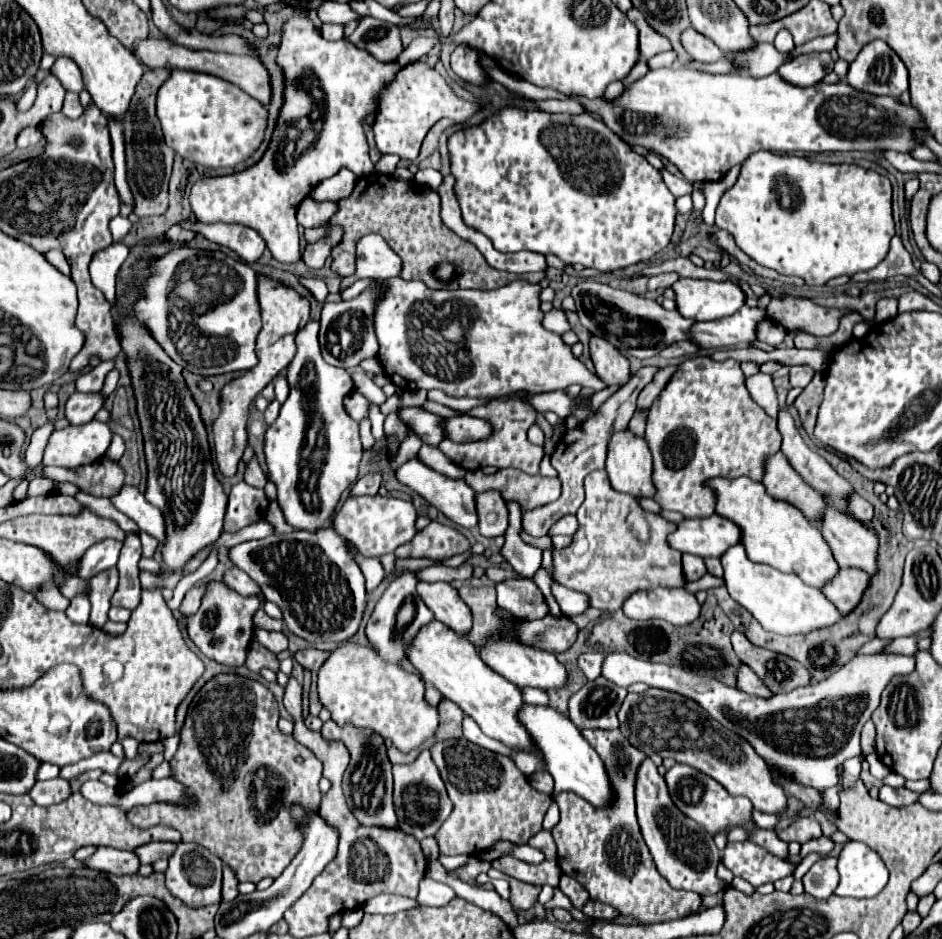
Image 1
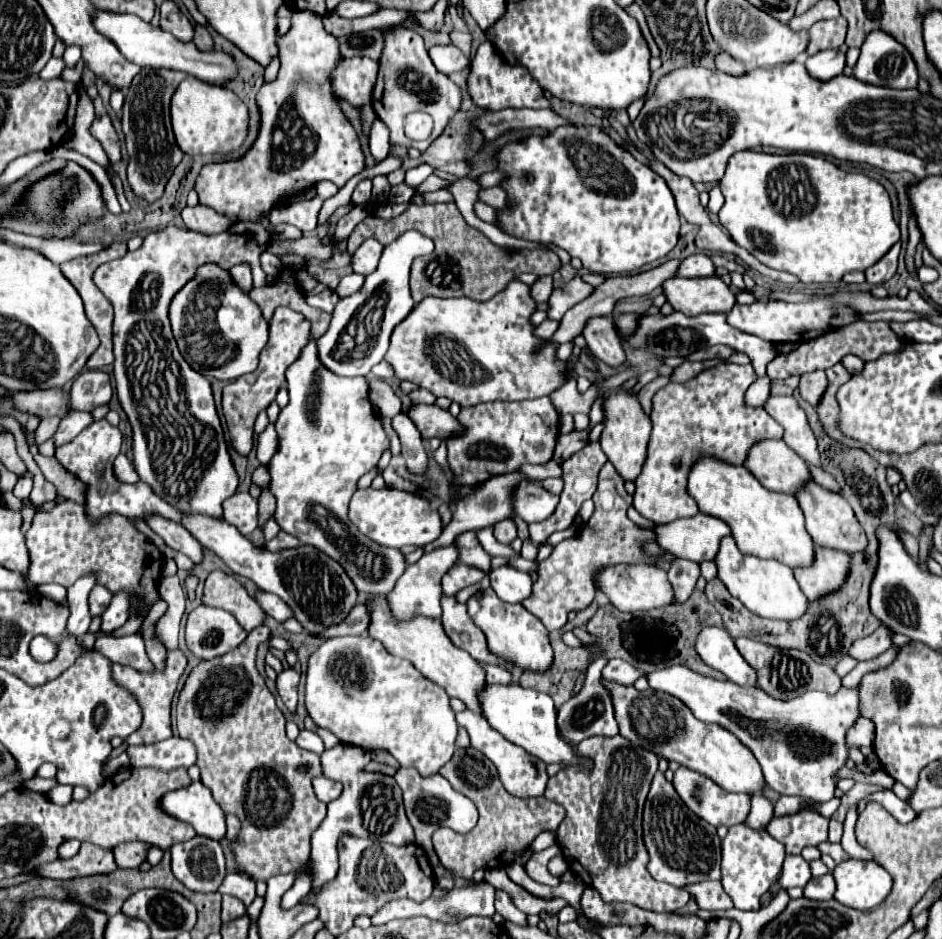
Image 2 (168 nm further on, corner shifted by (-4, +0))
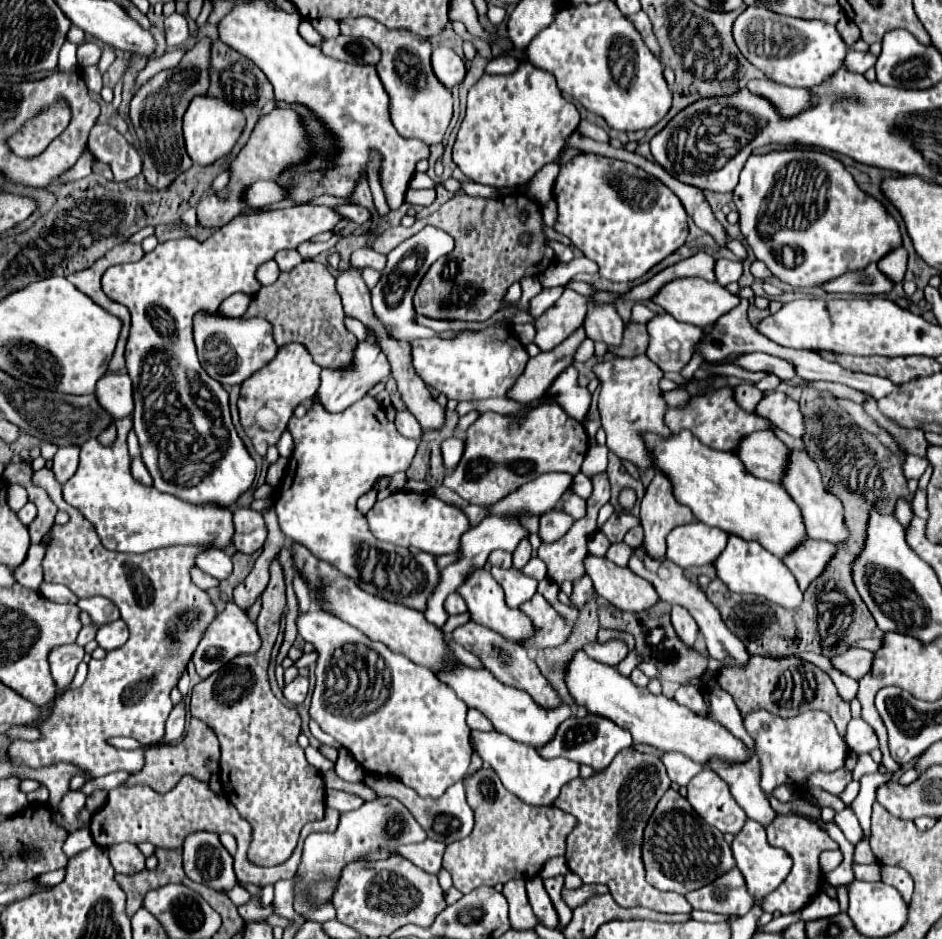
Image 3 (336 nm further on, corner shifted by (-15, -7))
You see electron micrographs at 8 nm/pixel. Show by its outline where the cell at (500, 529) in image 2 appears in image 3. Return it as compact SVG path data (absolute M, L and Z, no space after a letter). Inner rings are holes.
M525 537L517 545L517 549L513 551L513 567L515 569L521 569L529 559L531 559L531 545L529 545L529 539Z

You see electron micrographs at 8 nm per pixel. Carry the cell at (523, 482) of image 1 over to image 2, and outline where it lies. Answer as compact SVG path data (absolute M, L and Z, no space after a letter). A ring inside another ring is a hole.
M522 482L514 494L514 512L526 522L542 522L556 510L558 496L550 494L538 482Z

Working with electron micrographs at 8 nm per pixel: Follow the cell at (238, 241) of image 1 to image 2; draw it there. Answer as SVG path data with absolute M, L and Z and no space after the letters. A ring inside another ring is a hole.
M240 264L240 266L234 266L230 270L230 276L234 280L234 284L242 290L242 292L250 292L252 290L252 274L250 274L250 268L246 264Z

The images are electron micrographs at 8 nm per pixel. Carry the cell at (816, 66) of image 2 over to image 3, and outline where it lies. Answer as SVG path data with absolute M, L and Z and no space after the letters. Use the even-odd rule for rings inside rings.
M849 51L843 67L851 73L865 73L869 67L873 67L877 61L877 57L873 57L871 53L859 53L859 51Z

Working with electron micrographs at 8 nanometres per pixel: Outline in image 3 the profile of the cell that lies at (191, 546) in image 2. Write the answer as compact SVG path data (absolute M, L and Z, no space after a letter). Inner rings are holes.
M205 549L205 551L201 551L195 557L195 565L201 571L213 575L215 579L227 579L231 569L233 569L229 555L225 551L221 551L221 549Z

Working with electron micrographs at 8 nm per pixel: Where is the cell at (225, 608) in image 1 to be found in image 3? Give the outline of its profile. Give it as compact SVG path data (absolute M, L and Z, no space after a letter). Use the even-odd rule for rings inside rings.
M227 603L227 607L211 621L207 631L203 633L203 639L199 641L193 653L193 663L195 663L197 673L205 679L217 669L221 669L223 665L227 665L231 659L235 659L237 655L257 653L259 647L261 647L261 639L259 639L255 623L251 623L247 613L243 613L235 603Z

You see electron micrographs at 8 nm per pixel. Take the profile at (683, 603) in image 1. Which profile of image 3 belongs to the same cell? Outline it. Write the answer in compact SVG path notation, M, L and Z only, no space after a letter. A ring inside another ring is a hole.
M587 555L585 571L597 595L605 597L621 611L647 611L659 601L655 587L647 579L641 579L629 567L611 563L607 557Z

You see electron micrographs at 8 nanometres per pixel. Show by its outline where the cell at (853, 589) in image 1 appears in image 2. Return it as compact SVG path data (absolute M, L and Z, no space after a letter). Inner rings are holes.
M816 548L816 560L808 568L794 568L794 576L808 600L818 600L834 592L846 580L850 558L846 552L832 552L830 548Z

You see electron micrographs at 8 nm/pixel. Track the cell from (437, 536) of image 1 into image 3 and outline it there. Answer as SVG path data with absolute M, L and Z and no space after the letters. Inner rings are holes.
M493 551L489 555L489 563L493 567L501 567L501 569L509 569L511 567L511 553L507 551Z

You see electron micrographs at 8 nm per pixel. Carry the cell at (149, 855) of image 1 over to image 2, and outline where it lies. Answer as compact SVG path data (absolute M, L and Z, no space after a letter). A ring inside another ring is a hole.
M128 842L118 844L112 852L118 868L138 868L146 860L146 850L148 846L144 842Z

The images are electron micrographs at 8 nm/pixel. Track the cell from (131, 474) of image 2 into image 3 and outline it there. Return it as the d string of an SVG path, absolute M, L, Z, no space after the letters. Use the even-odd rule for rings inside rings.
M135 457L135 459L131 461L131 475L133 475L135 481L139 481L139 483L143 483L143 485L151 485L151 483L153 483L153 479L151 479L145 463L141 461L141 457Z

